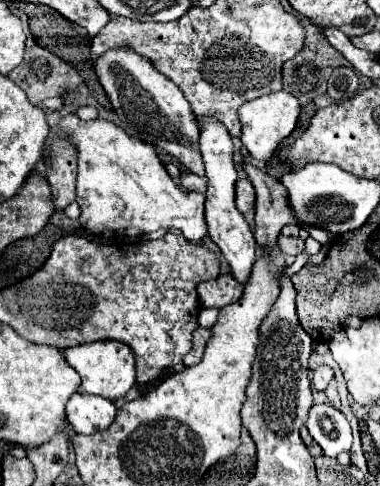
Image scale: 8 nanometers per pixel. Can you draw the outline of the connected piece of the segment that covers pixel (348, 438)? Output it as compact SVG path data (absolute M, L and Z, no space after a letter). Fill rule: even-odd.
M312 405L306 427L326 457L336 457L352 445L352 431L340 409L332 405Z

